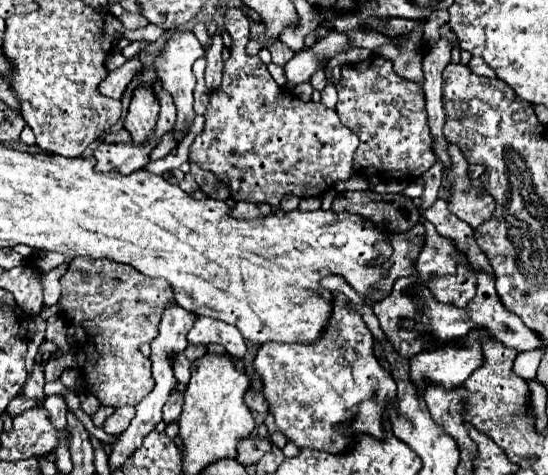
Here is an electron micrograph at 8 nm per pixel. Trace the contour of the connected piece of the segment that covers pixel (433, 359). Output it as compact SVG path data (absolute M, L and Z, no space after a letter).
M481 330L467 334L457 340L459 344L447 344L435 352L421 352L411 360L411 378L419 392L425 388L425 380L433 380L445 388L457 388L459 382L465 382L473 370L483 362L479 338L487 336Z

